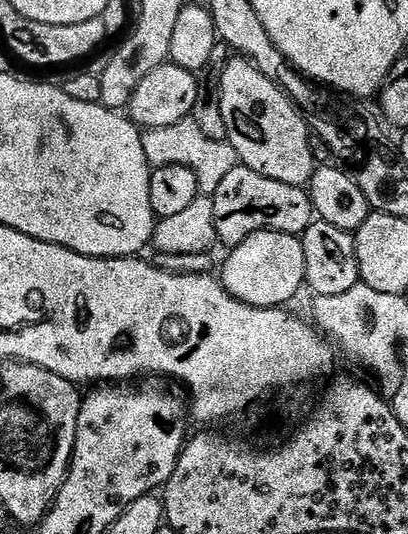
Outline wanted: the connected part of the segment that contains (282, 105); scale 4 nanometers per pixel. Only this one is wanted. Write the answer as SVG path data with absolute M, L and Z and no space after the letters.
M232 56L226 62L219 73L218 83L227 141L237 152L239 161L252 168L254 172L268 176L269 179L279 180L281 183L293 186L307 185L316 169L314 152L310 148L312 132L305 115L291 101L289 95L277 83L268 80L259 69L241 56Z

